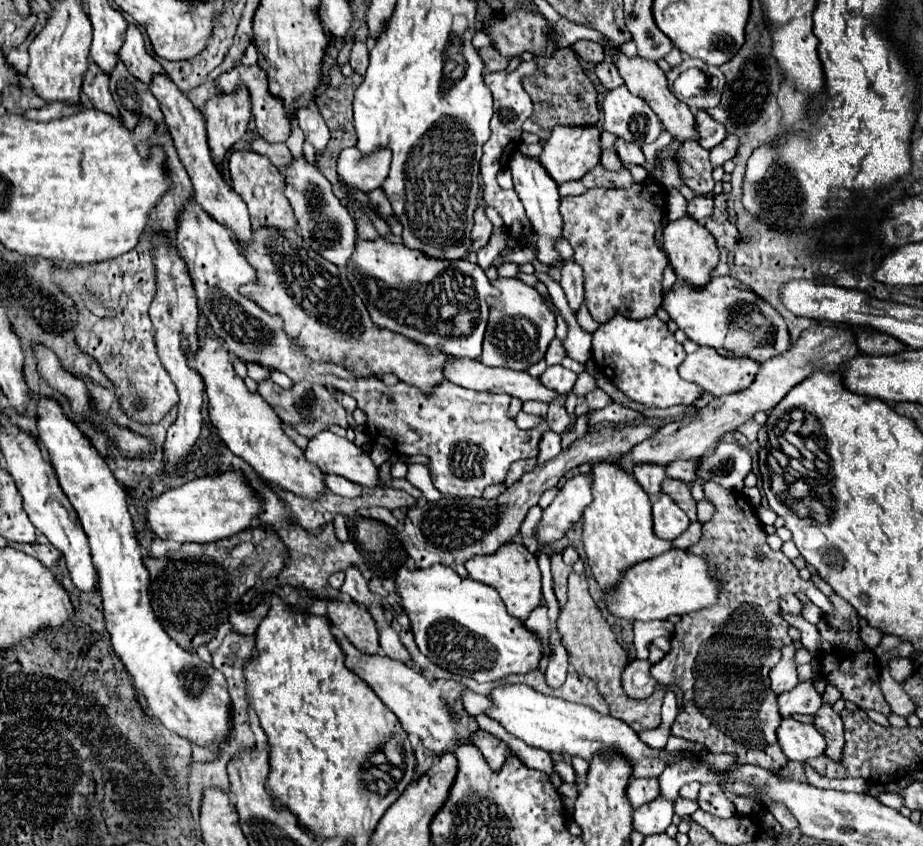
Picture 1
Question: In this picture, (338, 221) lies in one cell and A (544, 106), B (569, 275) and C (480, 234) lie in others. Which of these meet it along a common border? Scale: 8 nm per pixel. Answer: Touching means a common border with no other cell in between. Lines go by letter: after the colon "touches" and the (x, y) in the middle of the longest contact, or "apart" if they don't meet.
A: apart
B: apart
C: apart

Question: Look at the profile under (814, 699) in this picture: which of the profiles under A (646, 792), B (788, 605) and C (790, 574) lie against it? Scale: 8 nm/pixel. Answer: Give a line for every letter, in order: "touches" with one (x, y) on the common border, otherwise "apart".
A: apart
B: apart
C: touches (778, 708)

